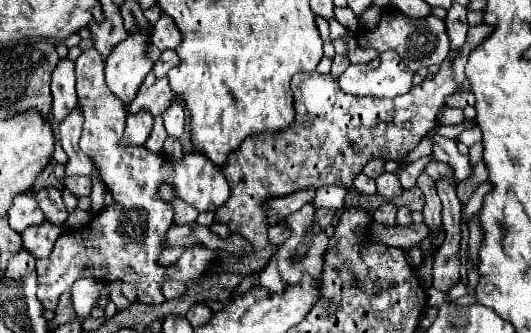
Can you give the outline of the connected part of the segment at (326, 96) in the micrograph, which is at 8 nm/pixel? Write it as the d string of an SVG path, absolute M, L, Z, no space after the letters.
M479 24L469 27L467 42L461 54L453 58L453 70L449 62L441 64L441 70L431 78L413 86L407 94L397 98L371 98L349 96L339 90L337 80L331 74L295 74L291 90L295 98L295 122L291 128L277 134L253 134L243 140L237 152L229 154L223 174L231 188L231 198L223 204L215 222L227 224L231 232L245 236L255 248L267 246L267 218L263 202L271 196L285 196L295 190L321 188L321 186L353 186L355 176L369 162L369 158L385 158L403 164L409 152L435 128L439 110L445 106L445 98L461 86L465 80L465 64L469 52L487 40L493 26Z

